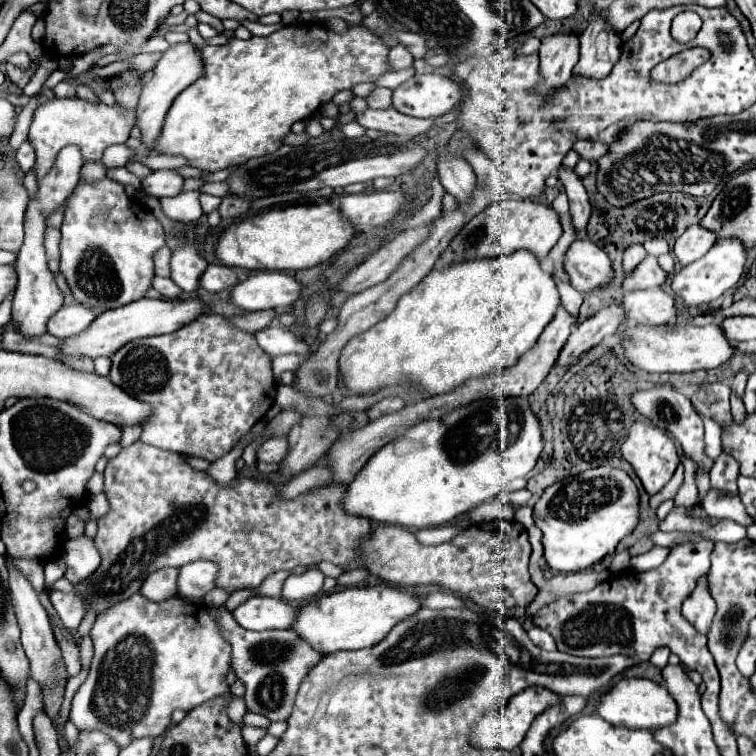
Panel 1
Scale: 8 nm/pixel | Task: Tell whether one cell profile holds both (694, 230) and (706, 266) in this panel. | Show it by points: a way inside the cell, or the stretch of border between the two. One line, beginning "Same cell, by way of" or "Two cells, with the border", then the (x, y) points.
Two cells, with the border (679, 267), (686, 267), (693, 263), (693, 261), (698, 261), (701, 257), (704, 257), (719, 239)

